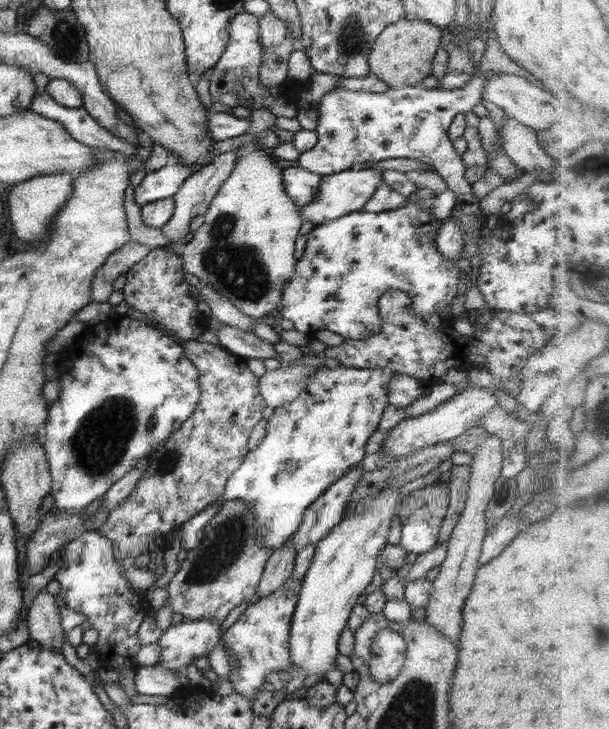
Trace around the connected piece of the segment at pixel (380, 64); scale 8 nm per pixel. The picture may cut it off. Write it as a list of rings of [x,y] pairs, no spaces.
[[[400,19],[388,25],[374,41],[367,59],[372,74],[386,82],[388,88],[422,85],[422,80],[431,75],[431,66],[437,50],[447,37],[447,32],[438,26],[418,19]]]

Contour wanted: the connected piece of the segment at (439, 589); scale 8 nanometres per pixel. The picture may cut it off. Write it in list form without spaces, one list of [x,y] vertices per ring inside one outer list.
[[[494,434],[487,435],[483,443],[476,447],[471,464],[471,477],[464,510],[447,540],[447,555],[440,566],[440,572],[433,580],[430,600],[426,604],[426,622],[436,628],[444,638],[456,646],[462,632],[462,608],[474,584],[480,565],[480,555],[486,531],[490,525],[485,510],[494,496],[494,484],[501,476],[503,465],[502,440]]]

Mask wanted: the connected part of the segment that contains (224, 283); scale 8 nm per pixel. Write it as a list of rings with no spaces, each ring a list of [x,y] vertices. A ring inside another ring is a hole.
[[[244,146],[236,152],[236,166],[224,182],[218,195],[203,214],[204,222],[186,244],[181,260],[183,271],[199,278],[218,294],[226,297],[234,306],[252,318],[268,316],[282,298],[282,291],[296,270],[294,242],[299,235],[302,220],[298,205],[290,200],[284,190],[283,169],[276,166],[271,150]]]

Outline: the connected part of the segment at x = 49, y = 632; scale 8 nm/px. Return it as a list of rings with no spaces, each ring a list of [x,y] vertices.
[[[46,589],[41,591],[30,604],[26,619],[31,640],[34,640],[39,647],[46,650],[61,652],[60,647],[62,647],[62,641],[64,641],[65,630],[61,626],[59,607],[54,595],[48,593]]]

